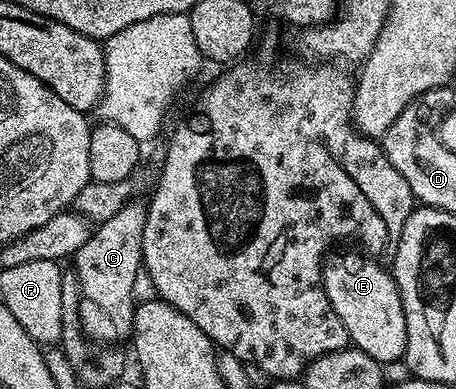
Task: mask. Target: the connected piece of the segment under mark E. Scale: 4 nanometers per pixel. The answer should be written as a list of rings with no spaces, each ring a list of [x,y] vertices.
[[[332,249],[323,258],[323,288],[333,305],[333,313],[341,317],[347,338],[360,351],[373,357],[379,364],[403,359],[407,348],[407,322],[403,298],[395,284],[394,274],[382,262],[362,250]]]

